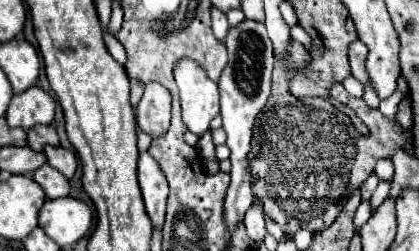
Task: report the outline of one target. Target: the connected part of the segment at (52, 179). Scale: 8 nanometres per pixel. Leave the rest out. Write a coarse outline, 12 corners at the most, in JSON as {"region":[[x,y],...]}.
{"region":[[44,164],[32,172],[46,198],[68,196],[68,180]]}

